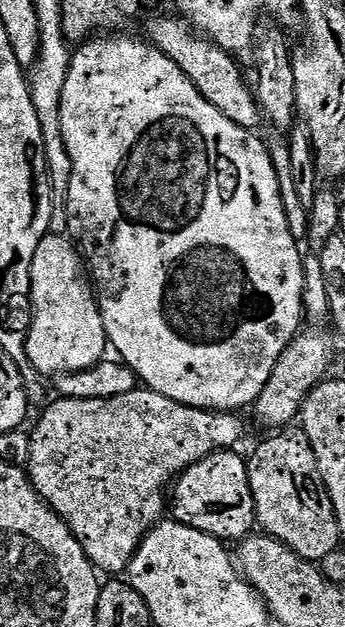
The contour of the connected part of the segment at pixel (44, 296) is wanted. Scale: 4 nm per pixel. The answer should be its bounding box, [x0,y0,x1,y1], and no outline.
[27,242,109,374]

